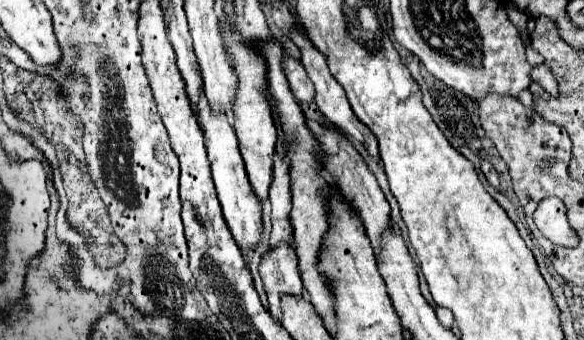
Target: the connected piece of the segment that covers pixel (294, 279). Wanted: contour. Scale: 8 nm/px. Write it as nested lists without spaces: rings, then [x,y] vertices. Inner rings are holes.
[[[281,243],[263,257],[259,265],[259,275],[263,279],[263,287],[269,297],[269,313],[273,319],[281,321],[283,319],[281,297],[283,295],[303,297],[297,257],[295,251],[289,247],[289,243]]]

